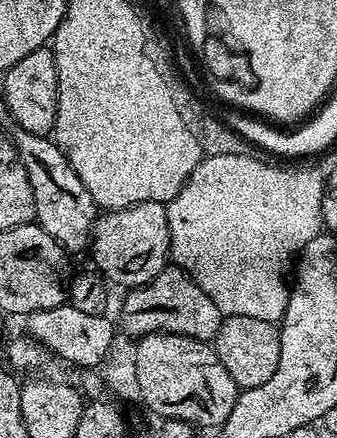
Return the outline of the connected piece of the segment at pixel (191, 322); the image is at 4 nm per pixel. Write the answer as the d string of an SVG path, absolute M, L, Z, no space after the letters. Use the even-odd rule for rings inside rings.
M173 263L167 264L166 269L160 271L160 275L156 275L156 279L133 286L127 293L130 294L122 301L120 329L131 339L149 333L171 333L210 343L218 334L224 320L216 303L212 303L212 299L208 299L208 295L200 291L198 284Z

